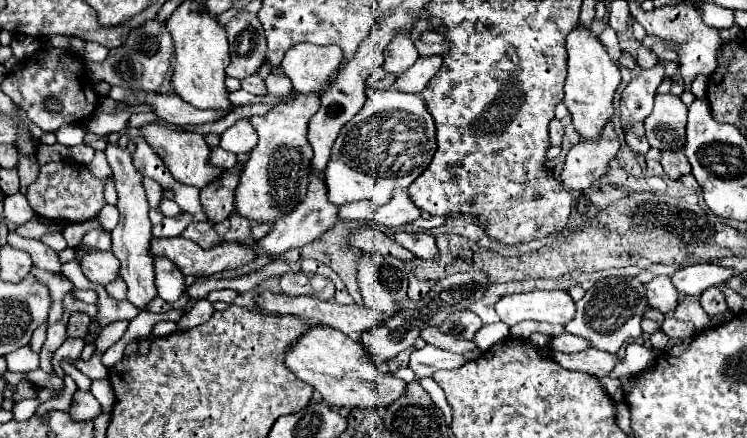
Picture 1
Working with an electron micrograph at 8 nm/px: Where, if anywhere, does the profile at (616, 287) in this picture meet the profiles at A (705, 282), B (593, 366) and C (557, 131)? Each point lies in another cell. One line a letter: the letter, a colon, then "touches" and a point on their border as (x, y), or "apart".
A: apart
B: touches (603, 349)
C: apart

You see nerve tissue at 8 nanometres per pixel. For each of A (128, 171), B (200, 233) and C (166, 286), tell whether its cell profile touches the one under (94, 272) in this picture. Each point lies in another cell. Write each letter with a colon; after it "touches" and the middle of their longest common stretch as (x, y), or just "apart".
A: touches (119, 262)
B: apart
C: apart

